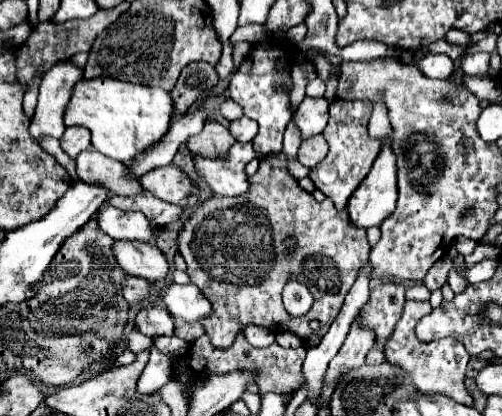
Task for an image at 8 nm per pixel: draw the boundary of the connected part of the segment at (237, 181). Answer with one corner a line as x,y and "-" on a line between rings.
235,142
225,158
207,158
193,154
197,174
217,196
239,196
247,188
245,164
255,158
251,144

